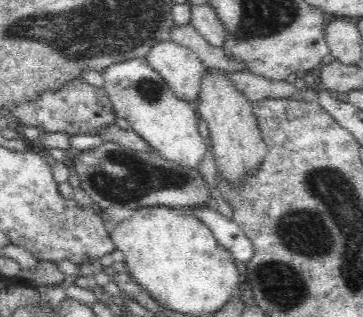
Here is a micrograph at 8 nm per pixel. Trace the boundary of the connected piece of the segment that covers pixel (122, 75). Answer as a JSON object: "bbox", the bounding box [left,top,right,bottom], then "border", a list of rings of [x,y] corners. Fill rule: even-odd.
{"bbox":[102,57,209,170],"border":[[[145,57],[111,64],[103,70],[102,75],[102,89],[109,97],[114,112],[127,120],[129,128],[135,131],[153,152],[175,166],[198,170],[199,164],[209,151],[209,143],[197,131],[200,118],[194,104],[177,96],[163,81],[163,77],[147,65]]]}

